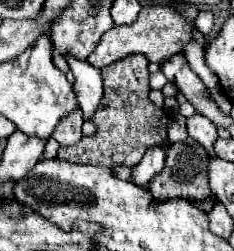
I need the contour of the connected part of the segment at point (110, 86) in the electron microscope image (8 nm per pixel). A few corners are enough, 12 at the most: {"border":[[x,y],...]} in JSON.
{"border":[[146,56],[100,70],[96,132],[58,158],[134,168],[168,146]]}

